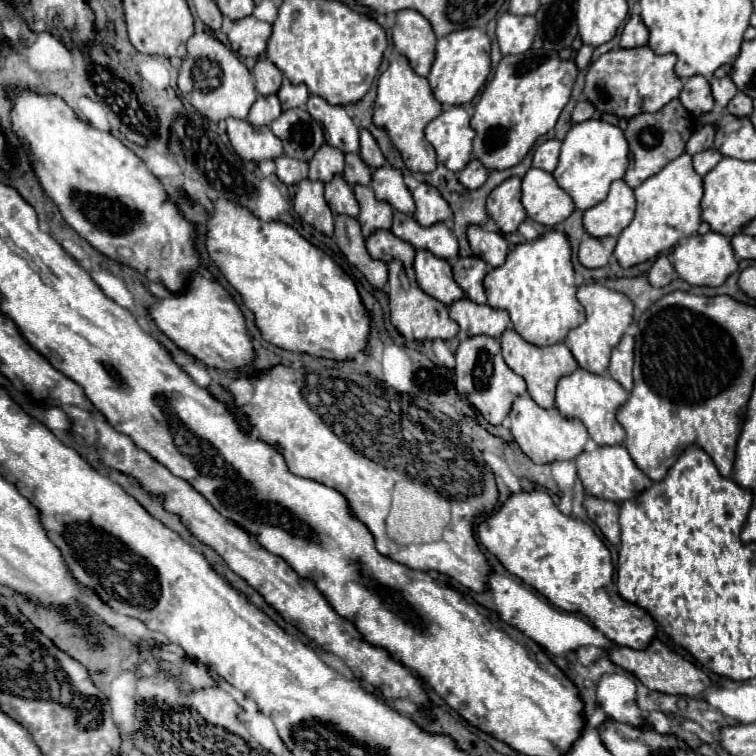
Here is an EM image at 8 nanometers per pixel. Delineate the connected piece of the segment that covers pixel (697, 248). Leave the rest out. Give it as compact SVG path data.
M708 232L704 236L696 234L696 236L680 240L674 248L672 258L674 258L674 268L678 276L692 286L710 286L710 288L722 286L726 278L738 270L738 260L734 258L730 238L716 232Z

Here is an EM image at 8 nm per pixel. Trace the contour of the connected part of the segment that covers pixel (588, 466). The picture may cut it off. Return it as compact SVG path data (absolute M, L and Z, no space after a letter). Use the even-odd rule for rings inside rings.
M600 446L594 452L582 452L576 458L576 466L578 466L578 478L582 480L590 496L610 500L616 504L640 498L640 494L648 490L648 486L652 486L652 480L632 462L624 446Z

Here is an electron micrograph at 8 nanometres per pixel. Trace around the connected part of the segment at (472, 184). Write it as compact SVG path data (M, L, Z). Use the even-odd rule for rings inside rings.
M470 160L468 166L458 172L458 182L466 188L466 190L476 190L480 188L488 178L488 170L478 162L478 160Z

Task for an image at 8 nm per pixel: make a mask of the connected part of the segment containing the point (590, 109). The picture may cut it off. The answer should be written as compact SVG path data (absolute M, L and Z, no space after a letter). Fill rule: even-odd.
M580 100L576 106L574 106L574 112L572 112L572 124L578 124L578 122L584 122L584 120L590 120L594 114L594 106L586 100Z

